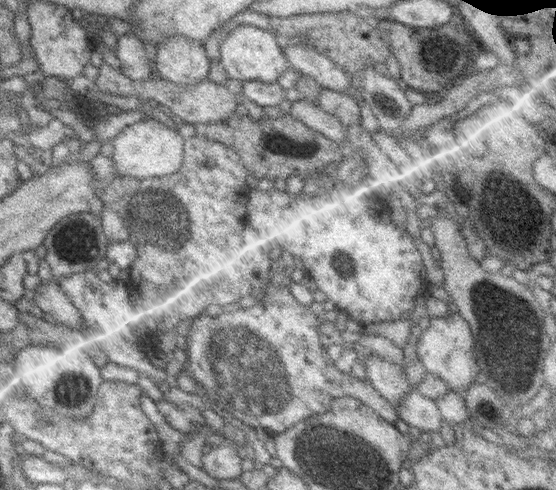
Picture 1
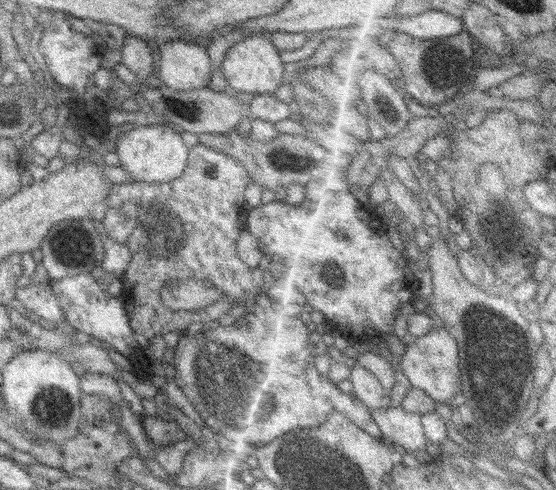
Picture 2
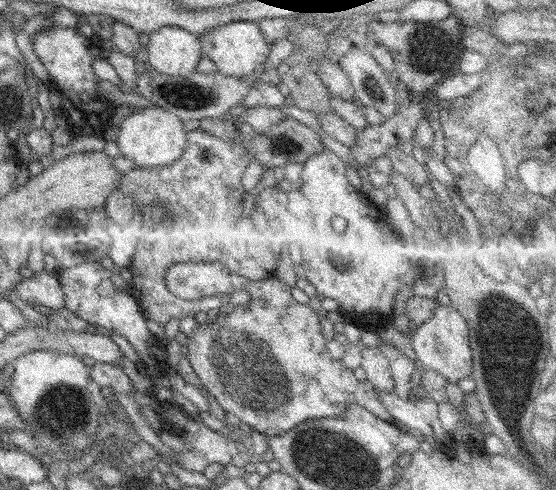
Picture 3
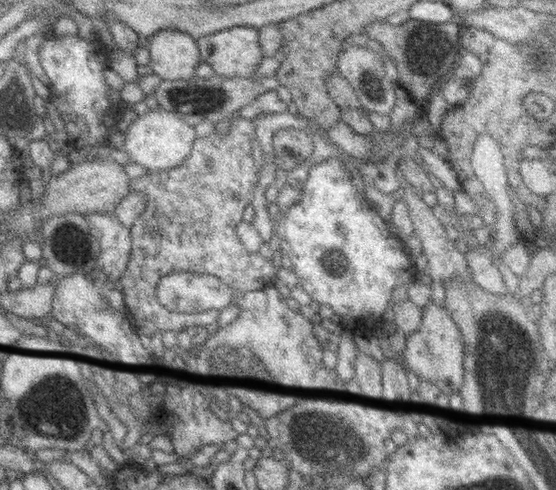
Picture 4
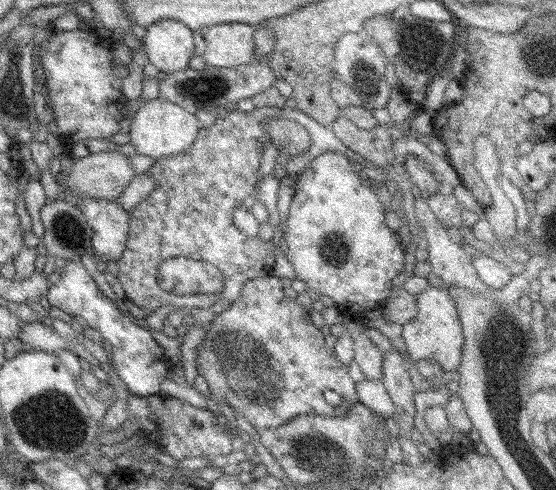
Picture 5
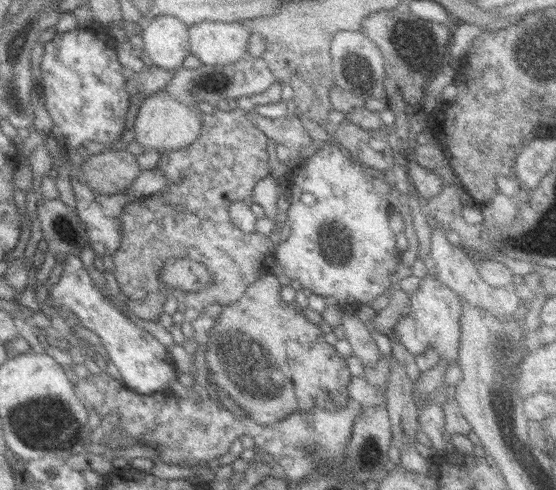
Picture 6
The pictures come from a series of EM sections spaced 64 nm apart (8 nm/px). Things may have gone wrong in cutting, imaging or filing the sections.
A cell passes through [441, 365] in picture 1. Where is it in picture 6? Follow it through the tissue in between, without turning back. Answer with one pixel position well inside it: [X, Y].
[434, 322]

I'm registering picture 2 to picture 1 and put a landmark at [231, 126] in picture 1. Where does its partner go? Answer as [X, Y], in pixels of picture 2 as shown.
[235, 138]

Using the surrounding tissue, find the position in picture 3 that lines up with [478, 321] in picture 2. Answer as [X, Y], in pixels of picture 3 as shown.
[488, 304]

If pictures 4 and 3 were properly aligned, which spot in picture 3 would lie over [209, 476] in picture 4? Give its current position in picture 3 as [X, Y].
[212, 489]

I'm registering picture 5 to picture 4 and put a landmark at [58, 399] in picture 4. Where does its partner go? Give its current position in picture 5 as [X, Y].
[58, 409]

